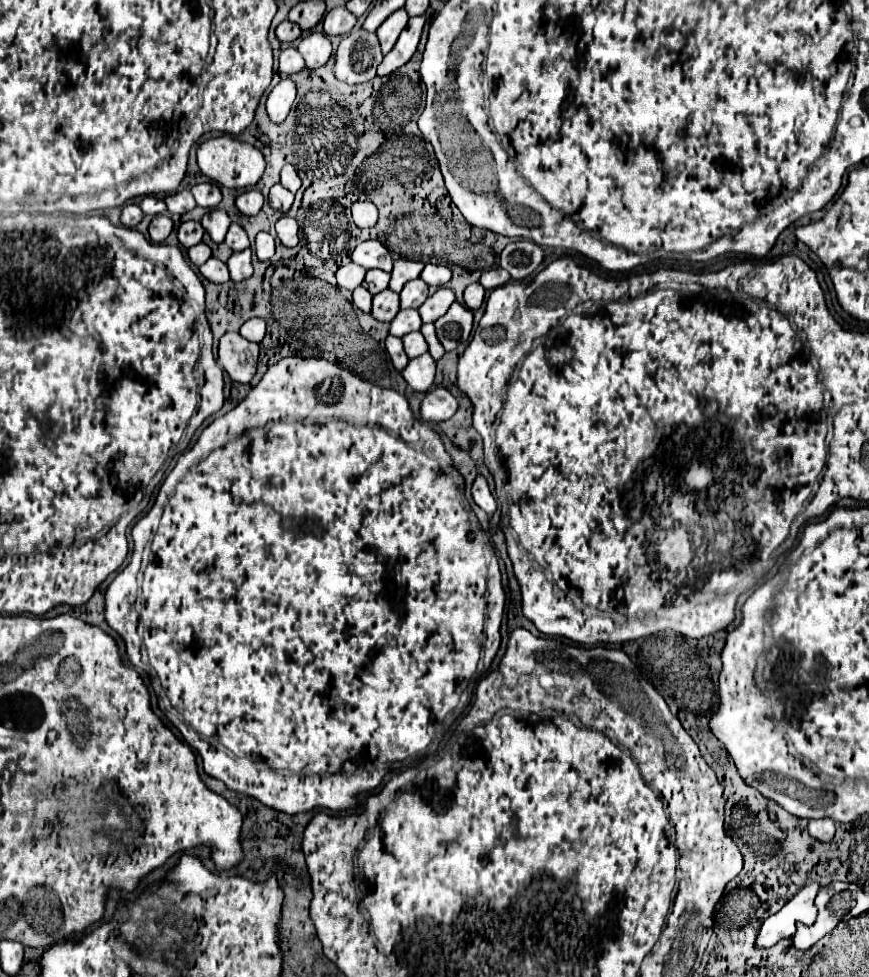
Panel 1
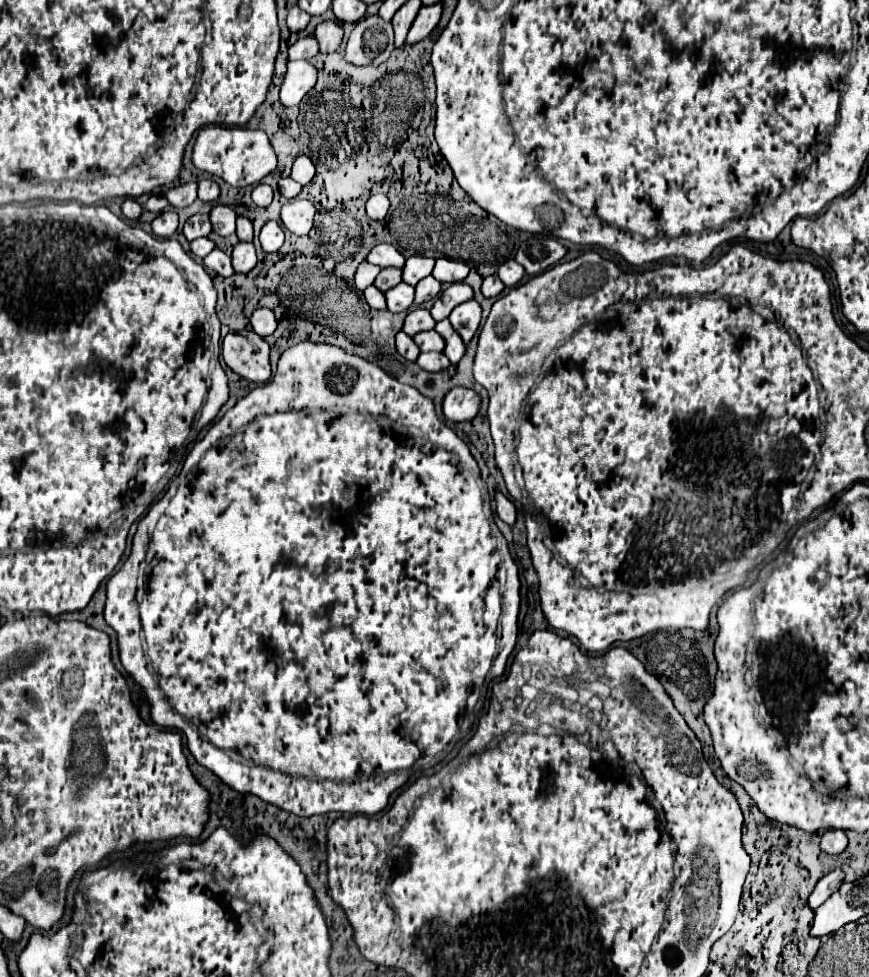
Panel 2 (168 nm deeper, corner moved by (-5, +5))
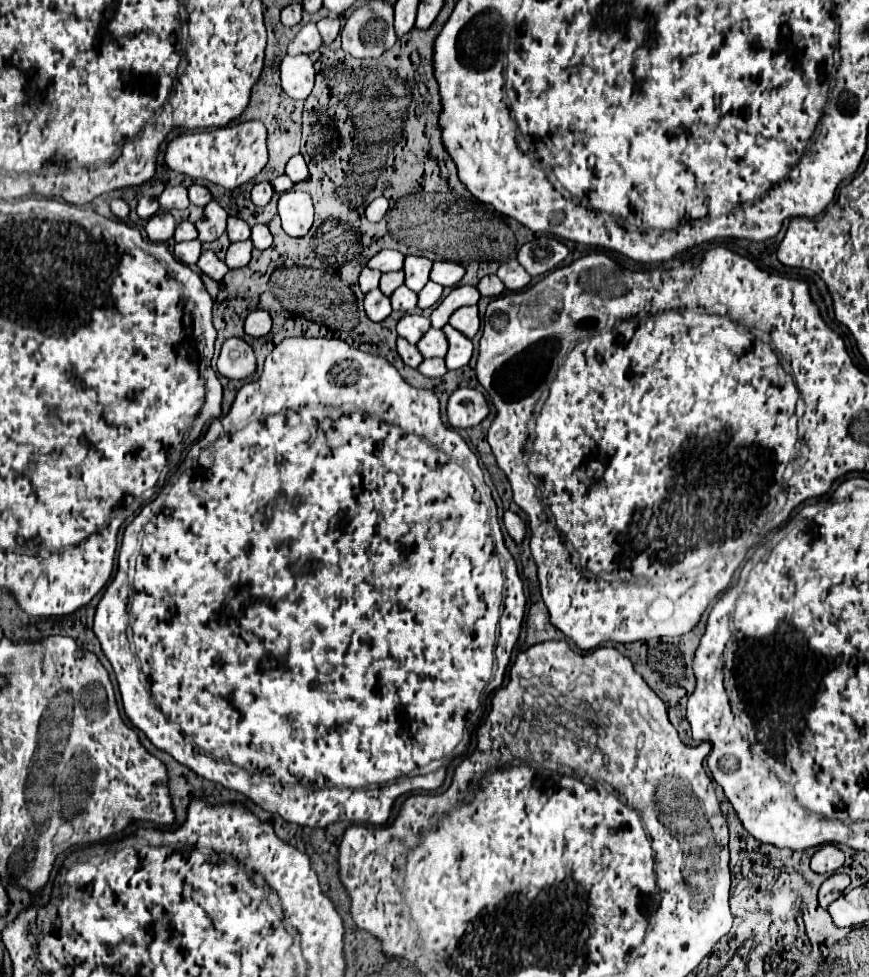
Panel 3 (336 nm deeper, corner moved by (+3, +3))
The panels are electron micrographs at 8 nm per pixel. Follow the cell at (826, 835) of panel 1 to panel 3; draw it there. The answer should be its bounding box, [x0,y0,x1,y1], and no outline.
[810,844,844,874]

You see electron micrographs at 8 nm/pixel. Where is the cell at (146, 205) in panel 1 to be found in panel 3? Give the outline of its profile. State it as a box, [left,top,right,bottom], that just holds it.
[138,198,160,218]

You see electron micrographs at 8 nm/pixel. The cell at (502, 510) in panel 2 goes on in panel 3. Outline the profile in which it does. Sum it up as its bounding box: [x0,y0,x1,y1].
[502,510,526,544]

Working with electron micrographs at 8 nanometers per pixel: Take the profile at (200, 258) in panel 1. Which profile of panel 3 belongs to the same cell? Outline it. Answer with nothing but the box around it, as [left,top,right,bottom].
[174,240,202,264]

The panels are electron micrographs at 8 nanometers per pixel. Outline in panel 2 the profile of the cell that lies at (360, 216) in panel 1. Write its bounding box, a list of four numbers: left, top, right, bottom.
[366,194,390,220]

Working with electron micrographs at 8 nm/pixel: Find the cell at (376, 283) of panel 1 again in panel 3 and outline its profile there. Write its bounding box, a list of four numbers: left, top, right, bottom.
[380,270,404,296]

